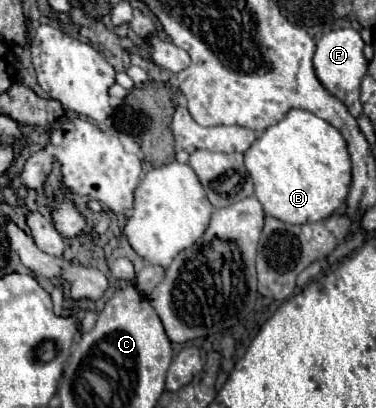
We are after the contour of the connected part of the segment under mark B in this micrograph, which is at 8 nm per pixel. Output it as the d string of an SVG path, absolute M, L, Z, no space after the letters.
M293 108L285 114L283 120L269 126L245 152L245 168L255 184L255 196L263 204L265 214L287 224L309 224L323 220L337 212L349 194L351 160L347 154L347 144L329 122L307 110Z

